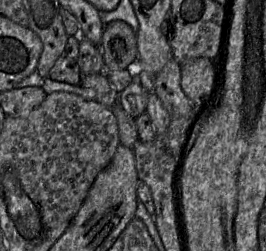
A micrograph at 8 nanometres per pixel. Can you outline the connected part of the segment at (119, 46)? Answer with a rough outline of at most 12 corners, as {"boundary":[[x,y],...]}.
{"boundary":[[122,20],[105,27],[101,46],[107,70],[137,60],[136,34]]}

